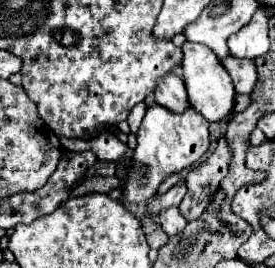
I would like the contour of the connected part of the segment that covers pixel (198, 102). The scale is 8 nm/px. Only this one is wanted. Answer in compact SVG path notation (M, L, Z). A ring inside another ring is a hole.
M185 41L181 49L183 49L183 61L181 61L183 81L185 81L185 87L189 93L189 103L193 105L193 109L197 113L201 113L207 121L231 119L231 111L233 111L233 103L235 103L235 89L233 89L229 73L225 71L225 67L217 59L217 55L213 55L213 51L209 51L209 47L205 47L201 43L191 43L191 41Z

